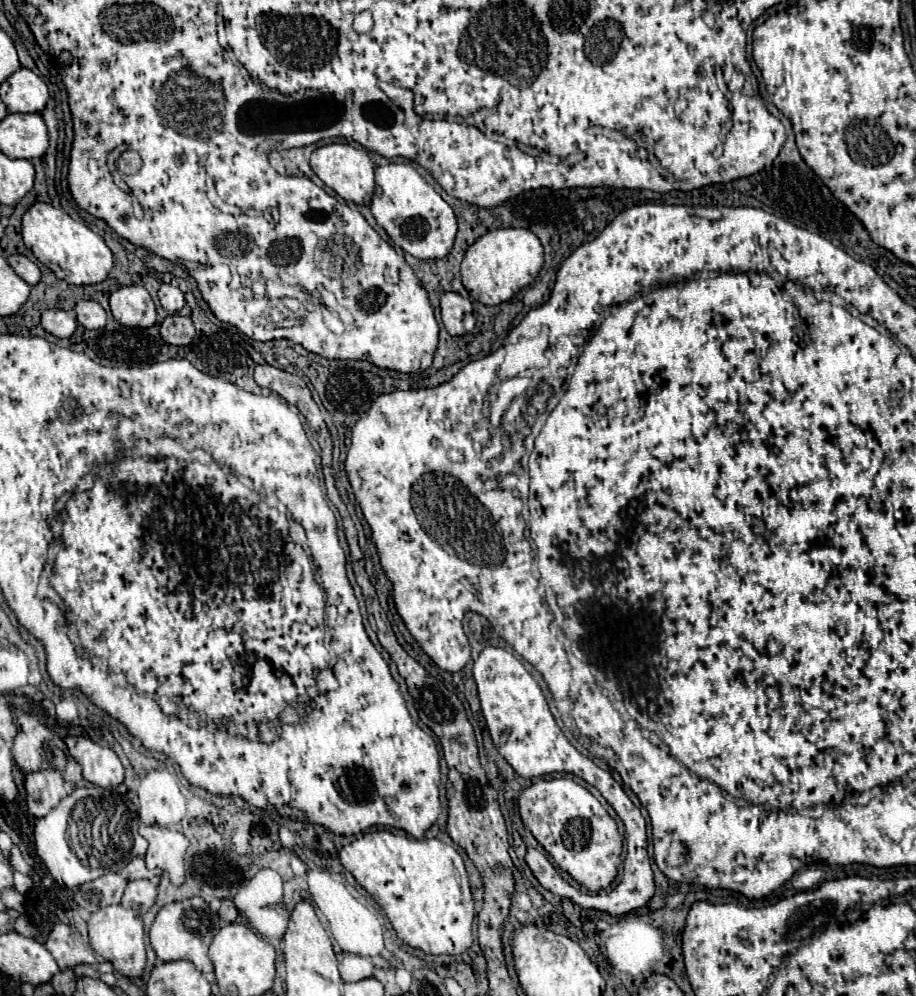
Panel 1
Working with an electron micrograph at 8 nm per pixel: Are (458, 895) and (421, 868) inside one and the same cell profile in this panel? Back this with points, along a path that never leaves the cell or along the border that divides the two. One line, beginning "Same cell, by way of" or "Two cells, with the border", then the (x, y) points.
Same cell, by way of (446, 893)

